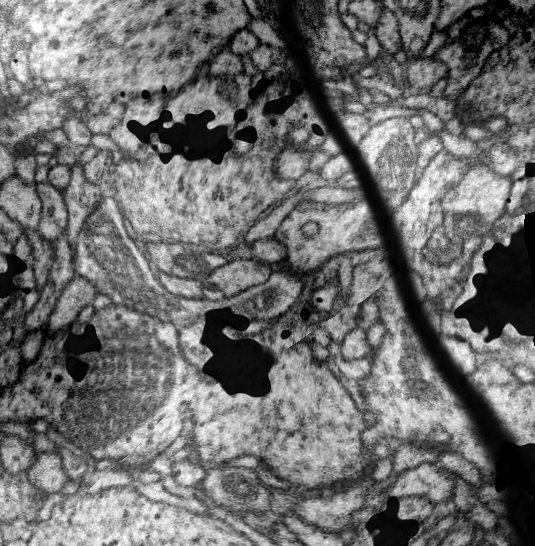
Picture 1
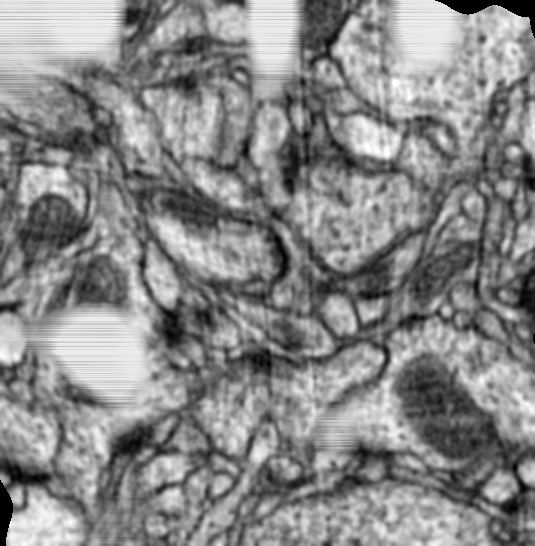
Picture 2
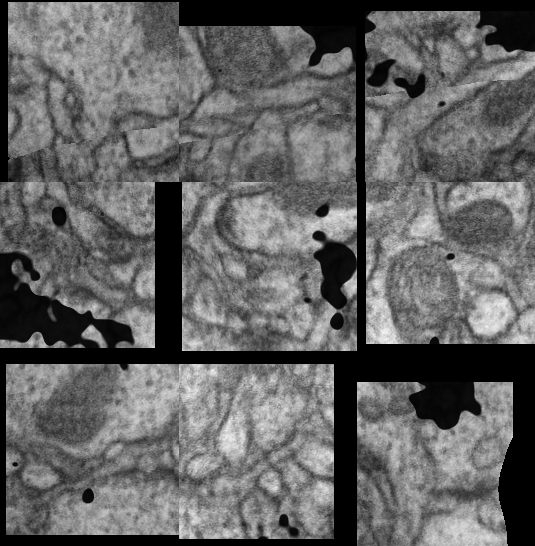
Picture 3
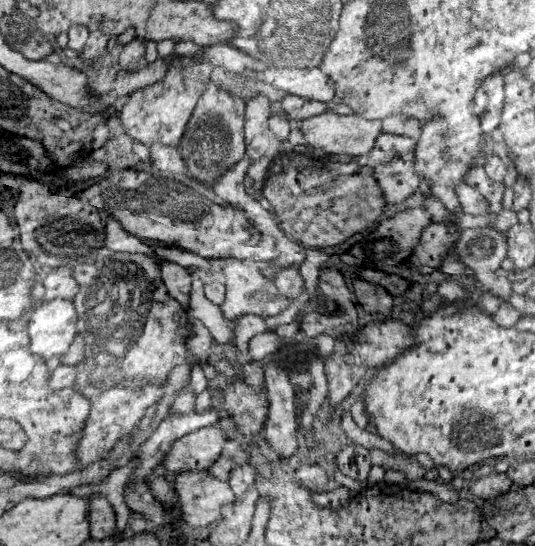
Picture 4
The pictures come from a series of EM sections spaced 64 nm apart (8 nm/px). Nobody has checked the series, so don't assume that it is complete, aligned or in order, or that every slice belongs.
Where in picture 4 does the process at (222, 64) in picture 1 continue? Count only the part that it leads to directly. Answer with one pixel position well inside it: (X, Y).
(292, 108)

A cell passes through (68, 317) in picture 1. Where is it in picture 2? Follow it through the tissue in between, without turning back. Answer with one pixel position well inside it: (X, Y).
(464, 298)

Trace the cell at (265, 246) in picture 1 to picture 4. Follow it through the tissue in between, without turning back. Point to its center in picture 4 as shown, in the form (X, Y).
(290, 281)

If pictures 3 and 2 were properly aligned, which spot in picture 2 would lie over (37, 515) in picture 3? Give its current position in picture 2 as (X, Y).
(503, 530)

